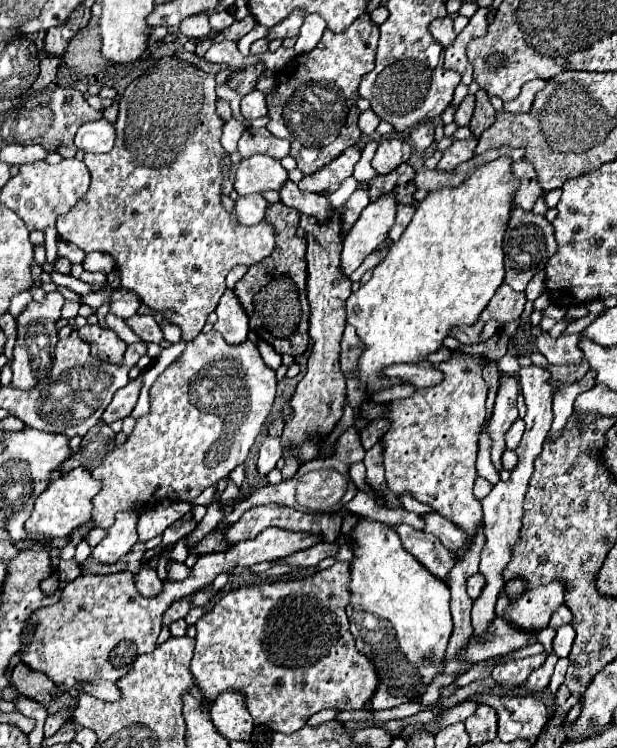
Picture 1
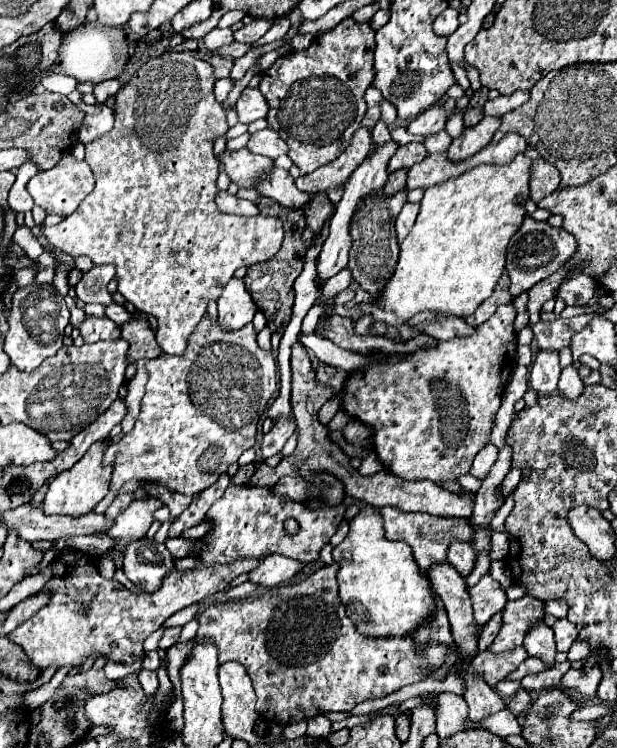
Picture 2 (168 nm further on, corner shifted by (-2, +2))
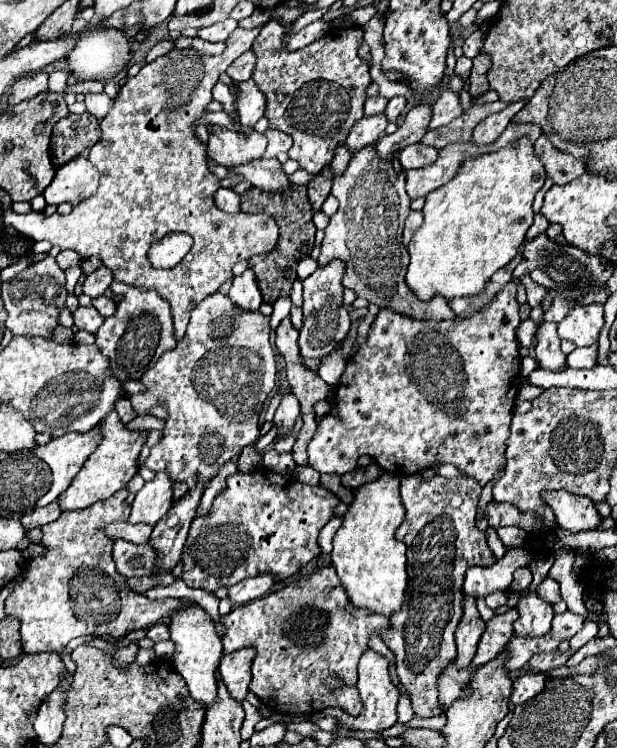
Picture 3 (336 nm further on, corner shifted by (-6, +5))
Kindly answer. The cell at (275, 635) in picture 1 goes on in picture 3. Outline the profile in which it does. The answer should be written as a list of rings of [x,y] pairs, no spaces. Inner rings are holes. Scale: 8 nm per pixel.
[[[325,566],[263,598],[237,606],[221,622],[227,628],[223,652],[233,652],[249,644],[257,650],[251,692],[271,712],[311,714],[339,706],[351,716],[359,716],[363,707],[357,692],[357,662],[361,652],[365,652],[373,630],[389,626],[389,618],[351,604],[333,566]],[[329,674],[341,676],[345,686],[327,690],[323,680]]]

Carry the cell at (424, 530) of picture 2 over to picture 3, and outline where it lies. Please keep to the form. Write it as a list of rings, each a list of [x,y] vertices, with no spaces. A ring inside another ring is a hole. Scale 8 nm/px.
[[[419,474],[403,476],[401,480],[401,500],[407,510],[405,522],[395,532],[395,538],[407,546],[407,588],[405,588],[405,606],[389,618],[389,628],[381,632],[383,642],[395,654],[395,666],[401,684],[407,688],[413,712],[423,718],[445,714],[437,700],[437,678],[443,668],[457,656],[455,648],[455,628],[463,616],[463,580],[469,566],[489,566],[497,558],[487,546],[487,536],[475,526],[477,502],[481,496],[481,486],[473,478],[443,478],[433,476],[429,480]]]

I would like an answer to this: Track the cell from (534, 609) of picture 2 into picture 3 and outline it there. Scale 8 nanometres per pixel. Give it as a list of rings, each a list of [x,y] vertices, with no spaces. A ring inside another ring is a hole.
[[[511,608],[505,614],[495,614],[487,622],[485,632],[483,632],[483,636],[479,640],[479,646],[477,646],[477,654],[473,658],[473,670],[487,664],[489,660],[493,660],[497,654],[503,652],[505,644],[513,636],[513,622],[515,620],[517,620],[517,610]]]

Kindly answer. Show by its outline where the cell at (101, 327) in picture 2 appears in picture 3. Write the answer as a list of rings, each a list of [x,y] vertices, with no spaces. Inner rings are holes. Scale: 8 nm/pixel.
[[[79,306],[79,308],[73,312],[73,320],[75,320],[75,326],[77,326],[79,330],[87,330],[87,332],[95,334],[97,328],[103,324],[105,318],[103,318],[93,306],[89,306],[89,308]]]

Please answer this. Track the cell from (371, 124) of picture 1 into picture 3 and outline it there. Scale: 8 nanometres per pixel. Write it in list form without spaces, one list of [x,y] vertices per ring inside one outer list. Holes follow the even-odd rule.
[[[373,96],[373,98],[367,98],[365,100],[365,114],[367,116],[371,116],[371,114],[379,114],[379,112],[383,112],[385,108],[387,108],[387,98],[385,96]]]

